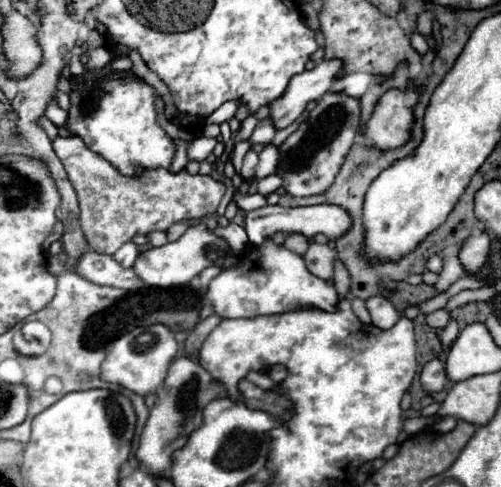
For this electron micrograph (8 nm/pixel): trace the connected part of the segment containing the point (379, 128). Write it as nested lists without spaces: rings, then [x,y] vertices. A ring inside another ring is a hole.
[[[390,89],[384,93],[368,121],[364,139],[376,143],[376,147],[400,147],[408,141],[408,127],[412,127],[412,111],[404,105],[404,93]]]

